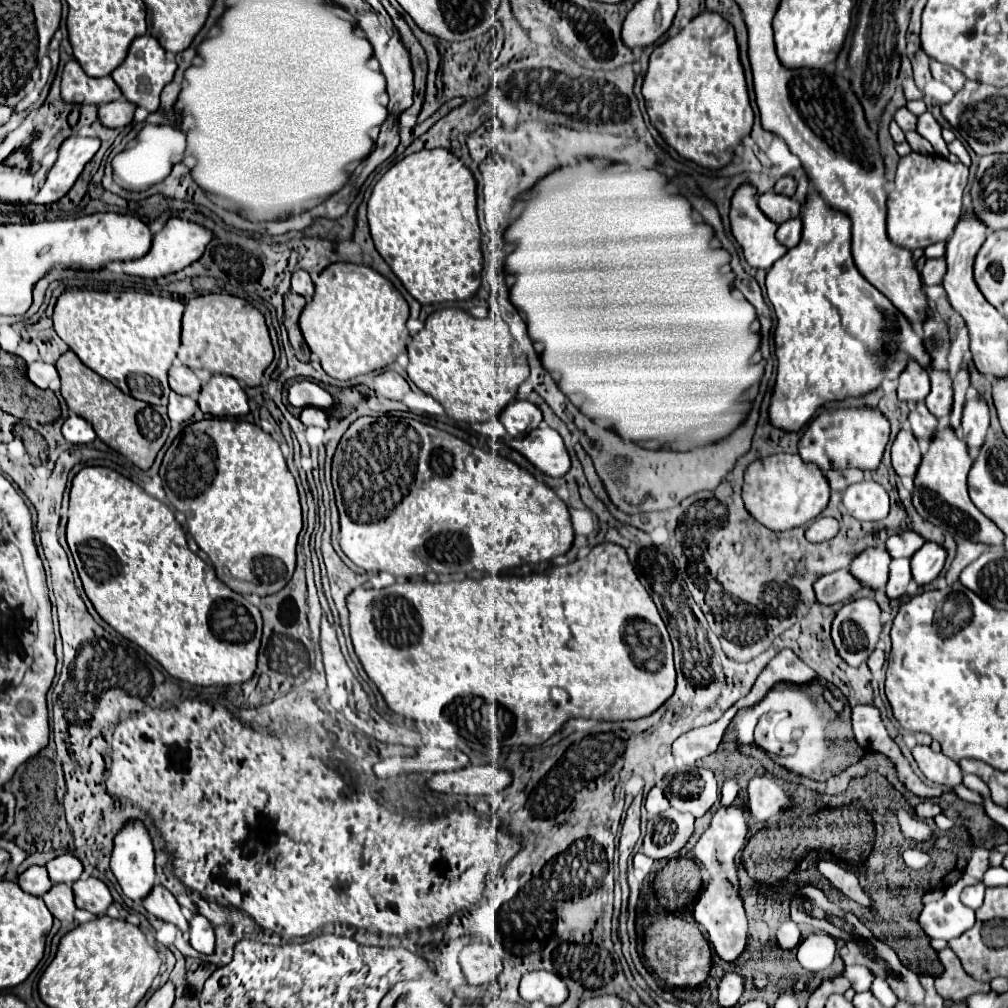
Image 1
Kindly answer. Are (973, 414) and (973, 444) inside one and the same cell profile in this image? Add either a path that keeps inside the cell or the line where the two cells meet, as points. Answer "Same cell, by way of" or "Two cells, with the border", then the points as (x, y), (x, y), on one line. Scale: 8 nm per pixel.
Same cell, by way of (973, 424), (975, 437)

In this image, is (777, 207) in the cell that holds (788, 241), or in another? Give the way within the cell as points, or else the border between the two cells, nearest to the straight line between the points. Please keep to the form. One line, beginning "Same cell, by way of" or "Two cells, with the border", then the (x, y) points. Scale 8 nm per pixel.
Two cells, with the border (778, 225), (800, 216)

